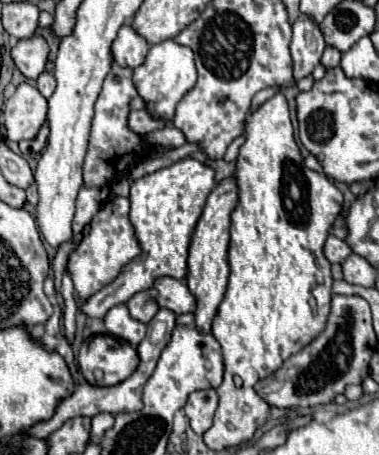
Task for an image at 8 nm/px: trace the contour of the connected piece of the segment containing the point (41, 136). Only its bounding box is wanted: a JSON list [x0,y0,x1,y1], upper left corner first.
[18,124,50,156]

